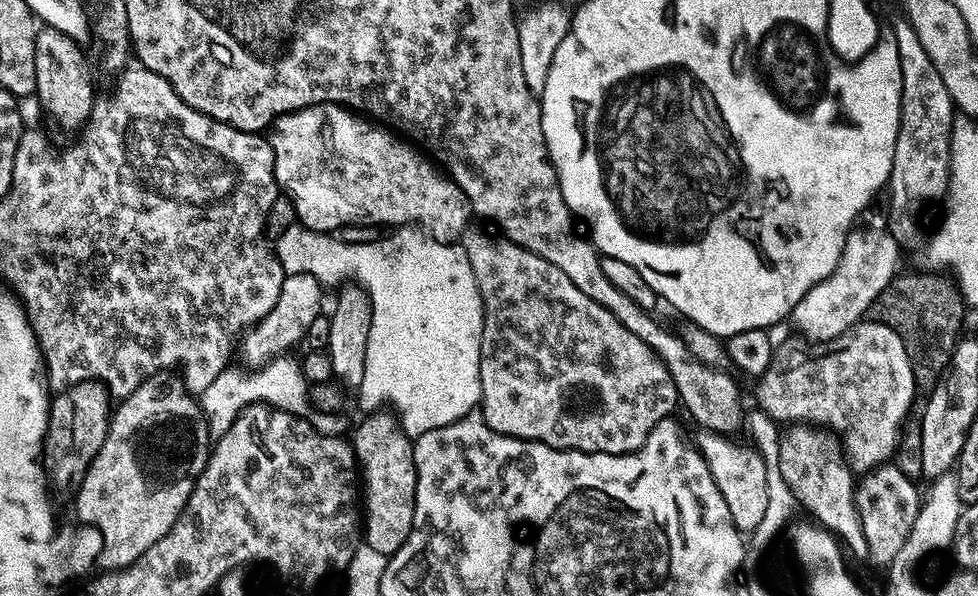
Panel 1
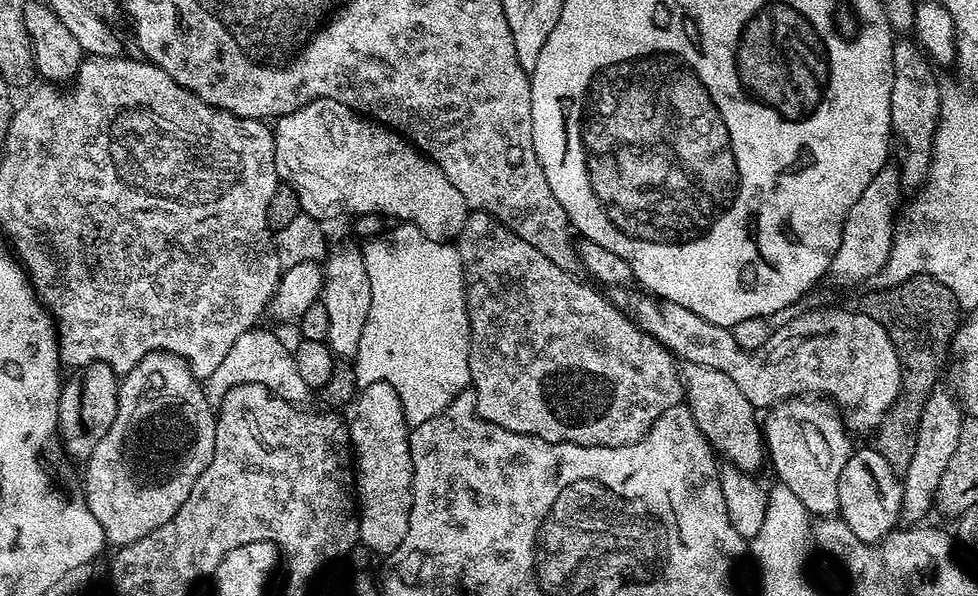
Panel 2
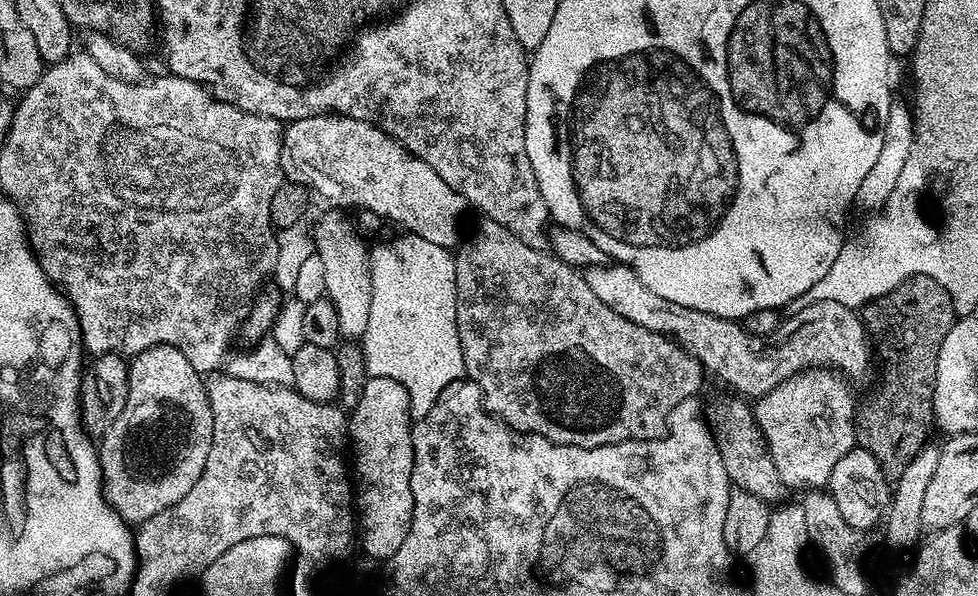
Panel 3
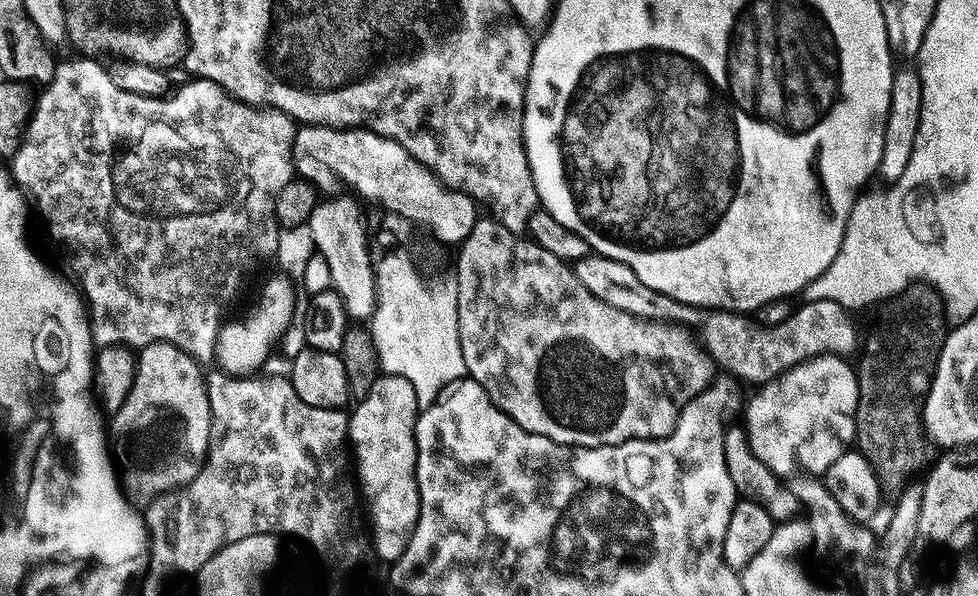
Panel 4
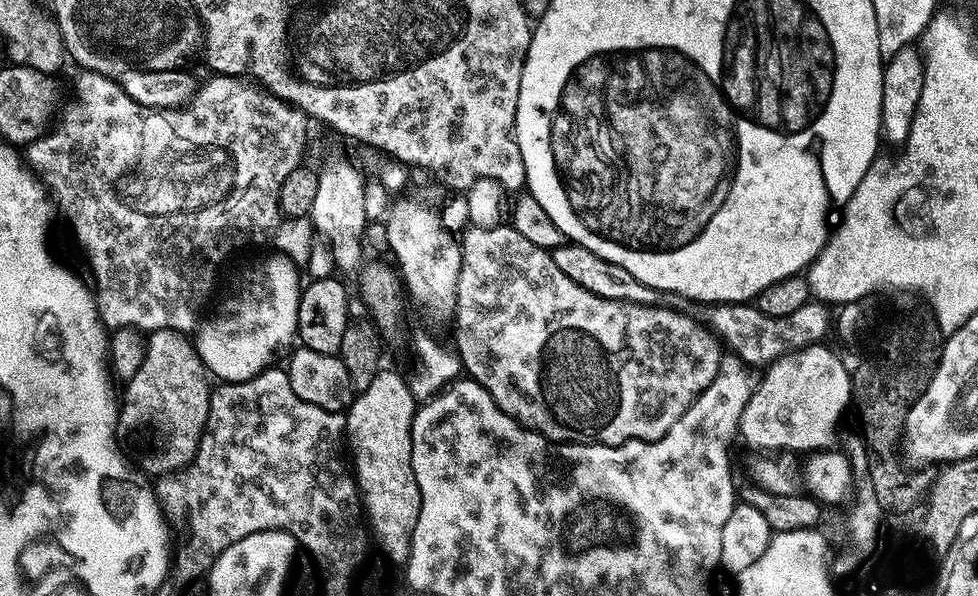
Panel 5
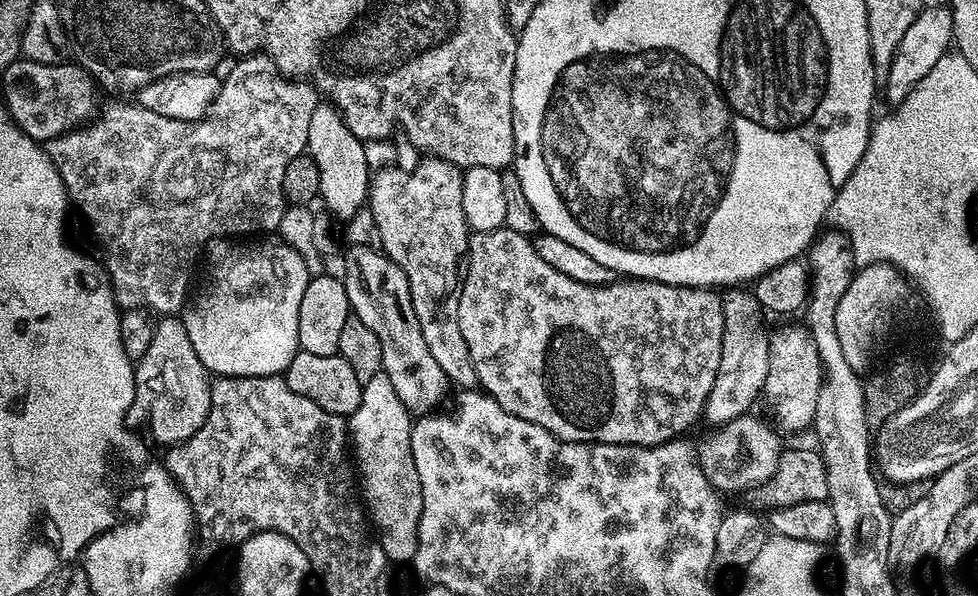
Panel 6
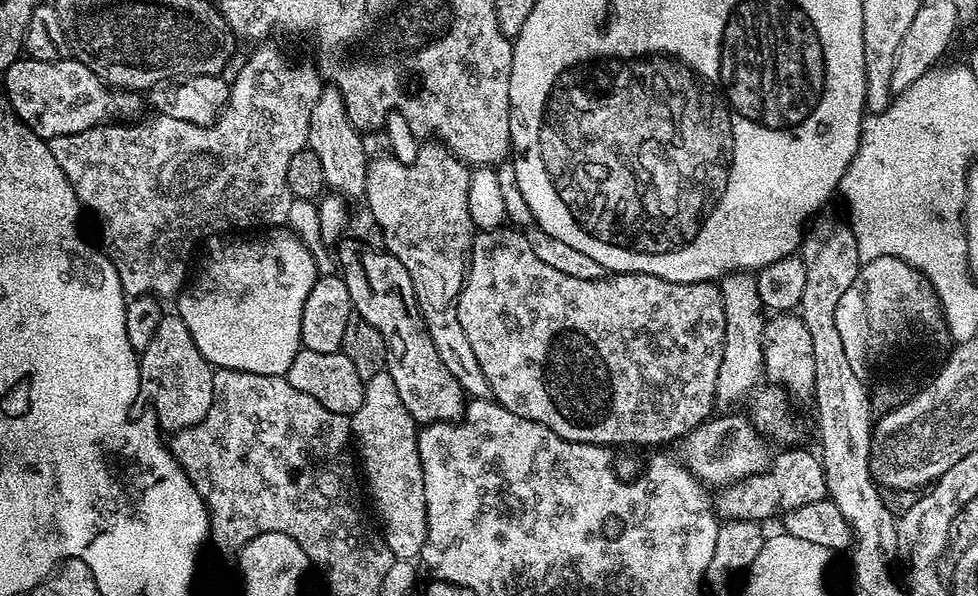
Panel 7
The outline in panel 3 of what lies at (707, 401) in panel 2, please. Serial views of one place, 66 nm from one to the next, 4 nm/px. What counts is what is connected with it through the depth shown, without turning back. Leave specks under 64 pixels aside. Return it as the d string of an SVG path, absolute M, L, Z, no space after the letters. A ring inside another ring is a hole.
M747 399L724 400L716 404L710 412L710 427L716 437L716 445L722 454L722 466L726 466L728 482L733 489L754 494L770 506L780 506L790 495L790 489L784 484L771 462L752 464L752 460L765 459L766 445L761 439L759 426L756 424L753 405ZM784 500L784 501L783 501Z

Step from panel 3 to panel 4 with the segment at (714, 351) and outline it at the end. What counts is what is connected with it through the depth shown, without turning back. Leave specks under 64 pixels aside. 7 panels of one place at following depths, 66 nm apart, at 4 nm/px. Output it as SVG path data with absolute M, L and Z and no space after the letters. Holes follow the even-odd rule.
M593 252L576 260L572 269L586 290L615 309L638 317L667 320L695 330L709 356L719 367L720 364L724 367L721 369L730 371L739 381L749 380L753 386L766 384L781 372L812 356L835 353L844 358L849 355L847 352L856 348L856 328L848 317L851 315L833 300L808 300L782 322L761 324L759 319L748 314L718 308L697 308L695 304L678 302L646 286L625 263Z

